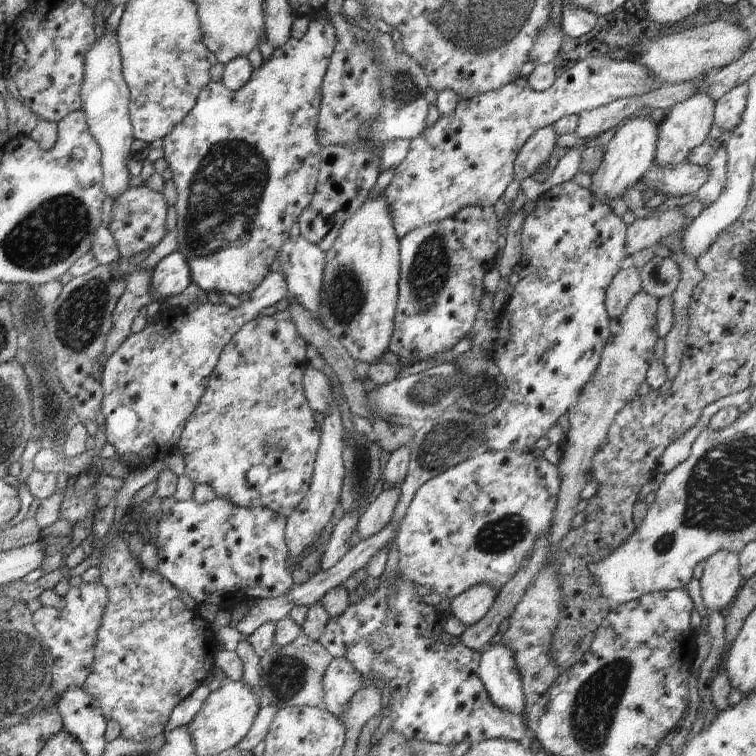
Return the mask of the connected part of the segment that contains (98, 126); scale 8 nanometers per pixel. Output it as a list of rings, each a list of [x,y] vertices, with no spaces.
[[[107,28],[102,40],[95,39],[90,50],[85,55],[85,75],[81,86],[81,109],[84,111],[85,119],[90,134],[101,148],[101,165],[103,168],[103,179],[101,187],[110,198],[115,199],[121,192],[124,192],[130,184],[130,173],[128,161],[132,158],[130,148],[132,148],[133,126],[129,115],[130,92],[129,86],[124,80],[121,71],[121,54],[117,43],[116,33],[110,33]]]

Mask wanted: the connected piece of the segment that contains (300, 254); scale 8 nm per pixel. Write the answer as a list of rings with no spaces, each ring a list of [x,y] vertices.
[[[300,236],[284,243],[279,254],[280,271],[286,279],[288,295],[320,320],[320,295],[325,267],[325,252]]]

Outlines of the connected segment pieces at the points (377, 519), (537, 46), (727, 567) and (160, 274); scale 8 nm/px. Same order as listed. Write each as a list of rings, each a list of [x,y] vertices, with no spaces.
[[[400,485],[382,494],[359,517],[356,531],[359,534],[357,542],[366,540],[380,532],[390,522],[397,503]]]
[[[550,18],[536,35],[533,47],[528,55],[529,60],[534,62],[535,65],[553,62],[560,52],[563,35],[561,26],[556,26]]]
[[[720,549],[703,561],[703,575],[699,578],[707,611],[720,611],[736,598],[743,584],[739,553]]]
[[[180,251],[164,257],[151,270],[151,295],[158,301],[180,294],[190,283],[190,267]]]

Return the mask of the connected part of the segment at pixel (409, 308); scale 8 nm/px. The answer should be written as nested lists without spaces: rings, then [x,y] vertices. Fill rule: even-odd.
[[[488,206],[478,207],[466,207],[463,208],[458,214],[451,216],[450,218],[430,223],[419,229],[411,230],[406,236],[403,236],[399,240],[399,295],[397,298],[397,307],[395,310],[394,317],[394,332],[390,339],[388,348],[394,354],[398,354],[400,364],[402,366],[408,366],[415,362],[422,362],[422,360],[432,359],[436,354],[452,350],[462,338],[467,336],[473,329],[474,321],[481,315],[479,302],[482,297],[486,294],[484,291],[484,285],[482,284],[484,274],[489,270],[492,270],[496,266],[496,254],[498,254],[497,240],[499,237],[500,219],[496,216],[494,208]]]

